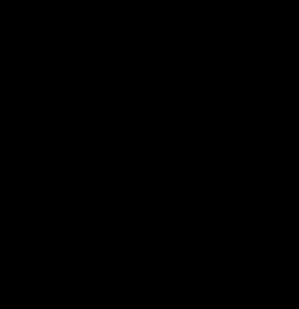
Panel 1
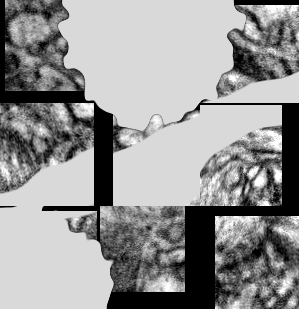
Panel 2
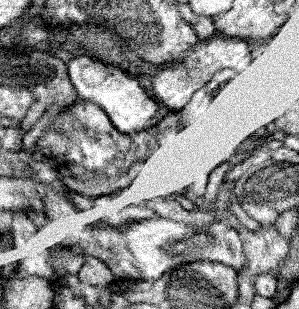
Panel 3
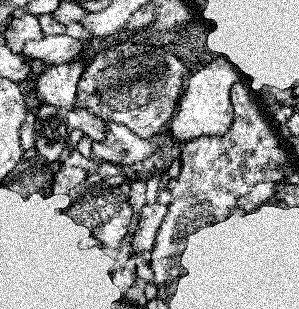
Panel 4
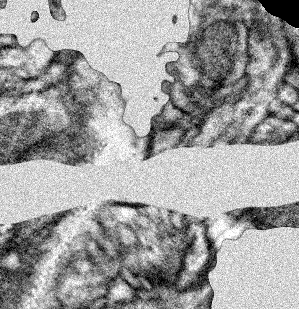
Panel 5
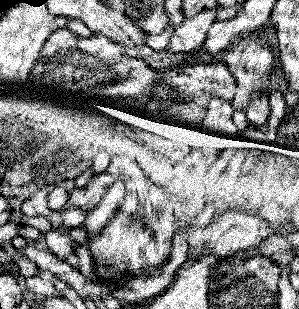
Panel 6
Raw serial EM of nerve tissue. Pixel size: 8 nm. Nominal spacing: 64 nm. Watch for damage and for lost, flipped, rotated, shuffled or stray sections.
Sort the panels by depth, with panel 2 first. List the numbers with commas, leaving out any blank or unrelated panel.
2, 4, 6, 5, 3

